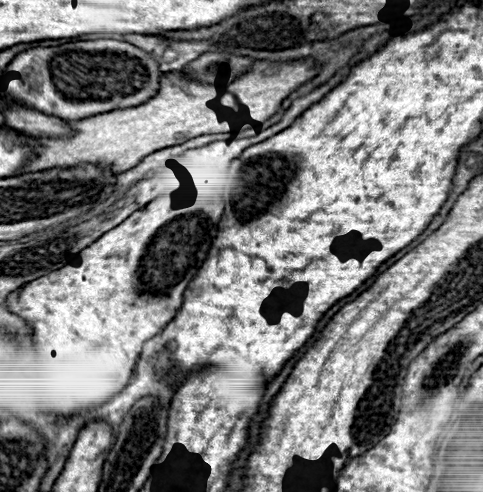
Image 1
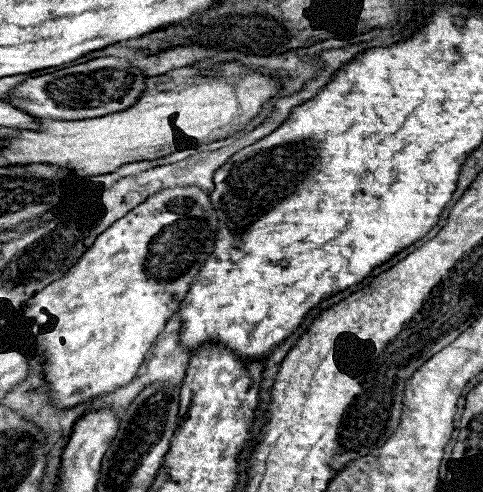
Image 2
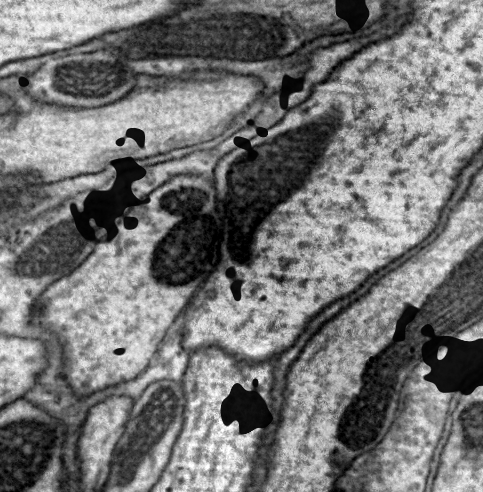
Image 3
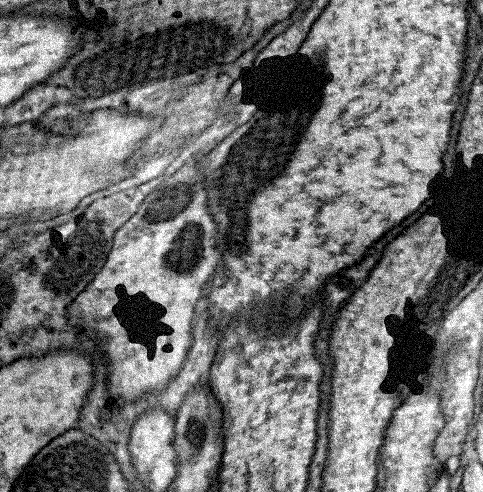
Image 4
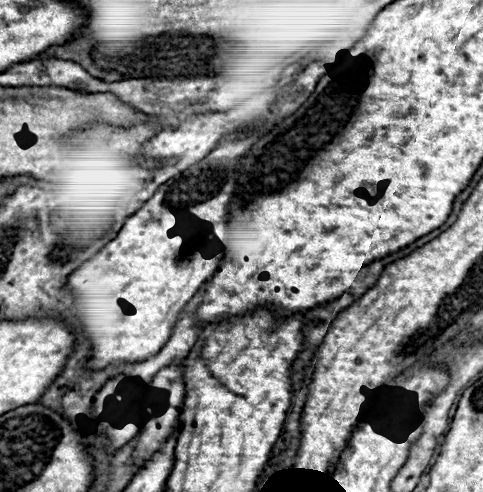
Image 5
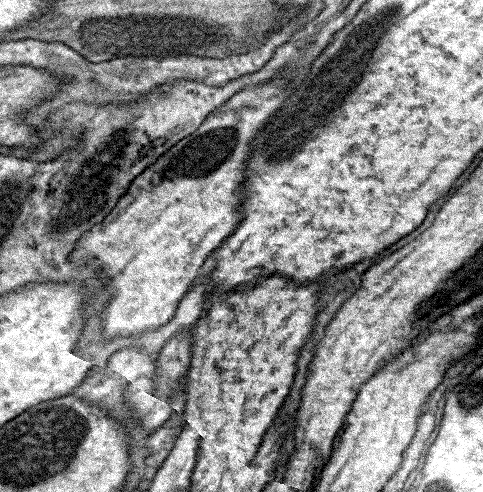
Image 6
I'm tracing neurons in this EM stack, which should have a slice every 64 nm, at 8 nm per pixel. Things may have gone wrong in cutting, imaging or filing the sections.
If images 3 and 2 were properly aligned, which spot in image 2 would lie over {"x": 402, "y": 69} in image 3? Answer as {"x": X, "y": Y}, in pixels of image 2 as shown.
{"x": 401, "y": 71}

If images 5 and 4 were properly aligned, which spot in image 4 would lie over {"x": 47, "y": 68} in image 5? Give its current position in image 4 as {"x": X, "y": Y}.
{"x": 25, "y": 102}

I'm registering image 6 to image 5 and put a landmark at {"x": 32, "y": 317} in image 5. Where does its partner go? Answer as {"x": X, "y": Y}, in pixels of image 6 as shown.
{"x": 30, "y": 300}

